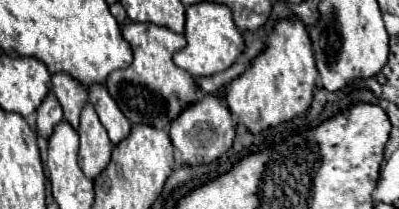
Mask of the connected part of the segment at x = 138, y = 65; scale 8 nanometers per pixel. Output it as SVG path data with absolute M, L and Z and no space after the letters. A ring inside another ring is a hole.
M128 23L122 29L122 37L130 43L132 53L134 53L134 61L126 69L112 71L106 77L104 85L106 85L108 93L110 93L110 97L118 103L118 107L122 109L122 113L132 123L146 123L146 125L154 125L154 127L160 127L160 129L168 129L170 121L174 121L174 117L178 117L178 113L188 103L194 103L200 97L200 93L196 89L196 79L190 73L178 69L172 63L172 53L178 51L178 49L182 49L186 45L186 39L184 39L184 35L174 33L168 27L160 27L160 25L154 25L154 23Z

